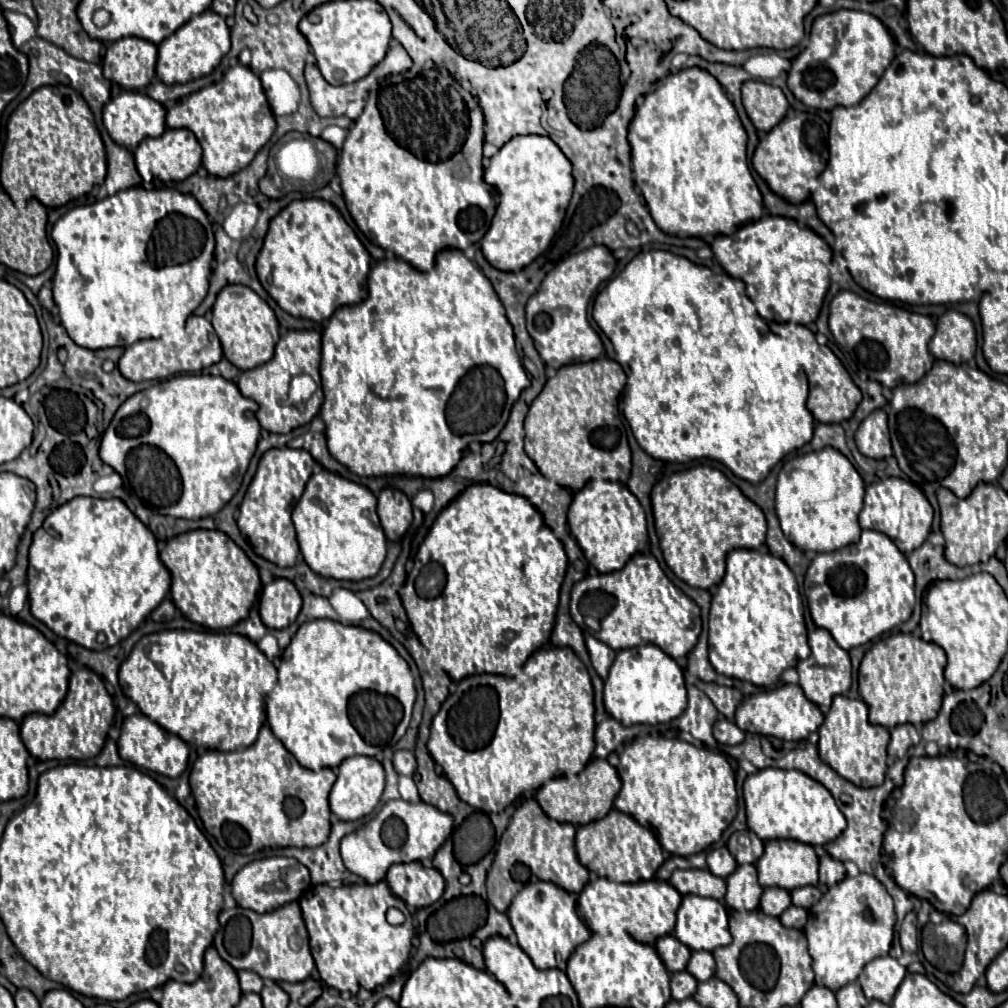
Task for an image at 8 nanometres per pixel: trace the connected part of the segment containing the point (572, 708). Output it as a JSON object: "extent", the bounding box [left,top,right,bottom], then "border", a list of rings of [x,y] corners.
{"extent":[428,648,596,814],"border":[[[542,648],[542,650],[538,650],[538,652],[534,652],[534,654],[532,654],[532,656],[530,656],[530,658],[528,658],[528,662],[526,662],[526,664],[524,664],[524,668],[522,668],[522,672],[520,672],[520,674],[518,674],[518,676],[514,676],[514,678],[508,678],[508,676],[494,676],[494,674],[476,674],[476,676],[468,676],[468,678],[464,678],[464,680],[460,680],[460,682],[458,682],[458,686],[456,686],[456,692],[454,692],[454,694],[450,694],[450,696],[448,696],[448,698],[446,698],[446,702],[444,702],[444,704],[442,704],[442,708],[440,708],[440,710],[438,710],[438,714],[436,714],[436,716],[434,716],[434,720],[432,720],[432,734],[430,734],[430,740],[428,740],[428,752],[430,752],[430,756],[432,756],[432,758],[434,758],[434,762],[436,762],[436,764],[440,764],[440,766],[442,766],[442,770],[444,770],[444,776],[446,776],[446,778],[448,778],[448,780],[450,780],[450,782],[452,782],[452,786],[454,786],[454,788],[456,788],[456,794],[458,794],[458,796],[460,796],[460,800],[464,800],[464,802],[466,802],[466,804],[470,804],[470,806],[472,806],[472,808],[476,808],[476,810],[480,810],[480,812],[484,812],[484,814],[496,814],[496,812],[502,812],[502,810],[504,810],[504,808],[508,808],[508,806],[510,806],[510,804],[512,804],[512,802],[514,802],[514,800],[516,800],[516,798],[520,798],[520,796],[522,796],[522,794],[528,794],[528,792],[533,792],[533,794],[535,794],[535,799],[536,799],[536,794],[538,794],[538,788],[540,788],[540,786],[544,786],[544,784],[548,784],[548,782],[550,782],[550,780],[554,780],[554,778],[570,778],[570,776],[576,776],[576,774],[580,774],[580,772],[582,772],[582,770],[584,770],[584,768],[586,768],[586,766],[588,766],[588,764],[590,764],[590,762],[592,762],[592,758],[594,758],[594,757],[593,757],[593,750],[594,750],[594,746],[596,746],[596,742],[594,742],[594,726],[596,726],[596,724],[594,724],[594,702],[592,702],[592,682],[590,682],[590,676],[588,676],[588,672],[586,672],[586,668],[584,668],[584,664],[582,664],[582,662],[580,662],[580,660],[578,660],[578,656],[576,656],[576,654],[574,654],[574,652],[572,652],[572,650],[570,650],[570,648],[546,648],[546,650],[544,650],[544,648]]]}

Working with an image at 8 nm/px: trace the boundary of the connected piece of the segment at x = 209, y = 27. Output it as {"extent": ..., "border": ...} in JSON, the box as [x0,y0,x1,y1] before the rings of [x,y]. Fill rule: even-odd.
{"extent":[156,10,230,84],"border":[[[206,10],[194,16],[190,22],[180,26],[170,38],[166,38],[158,46],[158,62],[156,76],[164,80],[164,84],[184,84],[184,80],[196,80],[200,76],[210,74],[224,54],[230,50],[230,30],[224,18],[212,10]]]}

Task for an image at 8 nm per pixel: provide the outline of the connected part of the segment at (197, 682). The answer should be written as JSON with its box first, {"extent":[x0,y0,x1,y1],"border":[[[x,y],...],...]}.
{"extent":[120,630,276,752],"border":[[[164,630],[164,632],[148,634],[134,646],[130,656],[120,666],[122,692],[140,708],[140,712],[144,716],[148,716],[152,722],[160,724],[166,732],[180,736],[186,744],[196,744],[196,746],[204,746],[208,750],[220,750],[220,752],[234,752],[238,748],[246,748],[256,742],[256,736],[266,722],[264,700],[274,684],[276,684],[276,668],[272,666],[272,662],[268,662],[268,658],[258,650],[258,646],[252,640],[248,640],[246,636],[240,636],[240,634],[216,634],[216,632],[194,632],[194,630]]]}

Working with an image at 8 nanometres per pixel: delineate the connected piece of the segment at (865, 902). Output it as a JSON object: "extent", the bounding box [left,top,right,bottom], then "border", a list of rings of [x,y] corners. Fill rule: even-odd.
{"extent":[804,876,896,992],"border":[[[846,876],[840,884],[830,886],[820,902],[808,910],[808,922],[804,928],[810,956],[814,960],[812,968],[816,984],[836,992],[842,986],[856,982],[870,960],[888,954],[894,936],[894,922],[896,914],[892,898],[874,876]]]}

